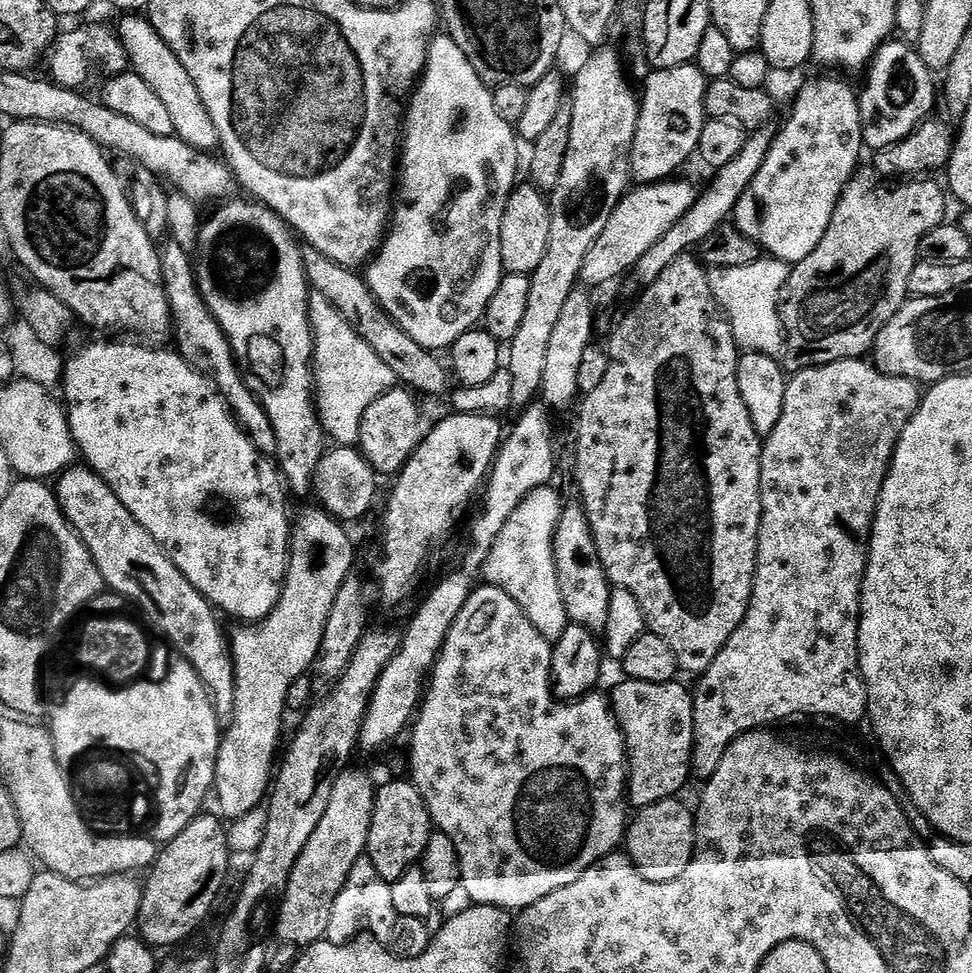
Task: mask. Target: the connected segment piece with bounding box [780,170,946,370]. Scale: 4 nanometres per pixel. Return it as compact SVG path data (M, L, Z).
M869 170L857 171L852 181L844 188L844 193L840 195L838 206L832 215L830 226L826 230L826 234L822 238L822 242L818 242L818 246L814 250L814 254L807 256L801 264L792 268L790 278L784 287L784 295L780 301L780 323L784 325L784 335L786 337L786 364L792 370L802 368L815 368L817 364L839 365L841 362L850 360L858 360L867 357L871 353L873 346L876 344L878 334L882 330L882 326L886 326L886 322L890 322L890 318L894 318L899 314L900 307L904 305L904 301L909 299L910 293L910 274L914 274L914 266L920 259L920 243L922 238L926 238L926 234L930 234L930 230L934 230L940 224L945 223L944 216L944 192L945 189L935 184L932 178L912 178L907 182L900 182L897 188L880 188L881 181L878 179L875 171Z

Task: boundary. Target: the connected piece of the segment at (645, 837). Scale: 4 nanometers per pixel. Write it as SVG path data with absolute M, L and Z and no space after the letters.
M683 799L657 800L648 802L637 816L631 817L626 828L626 855L639 870L642 878L650 882L677 880L690 866L696 852L696 817L693 809L683 804Z

